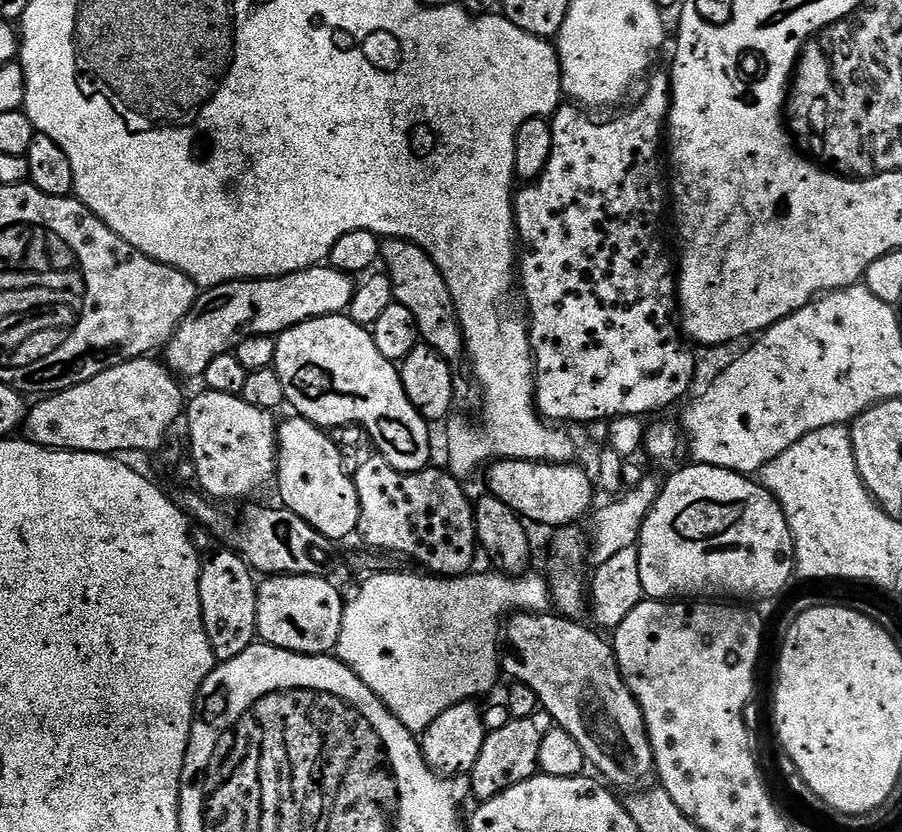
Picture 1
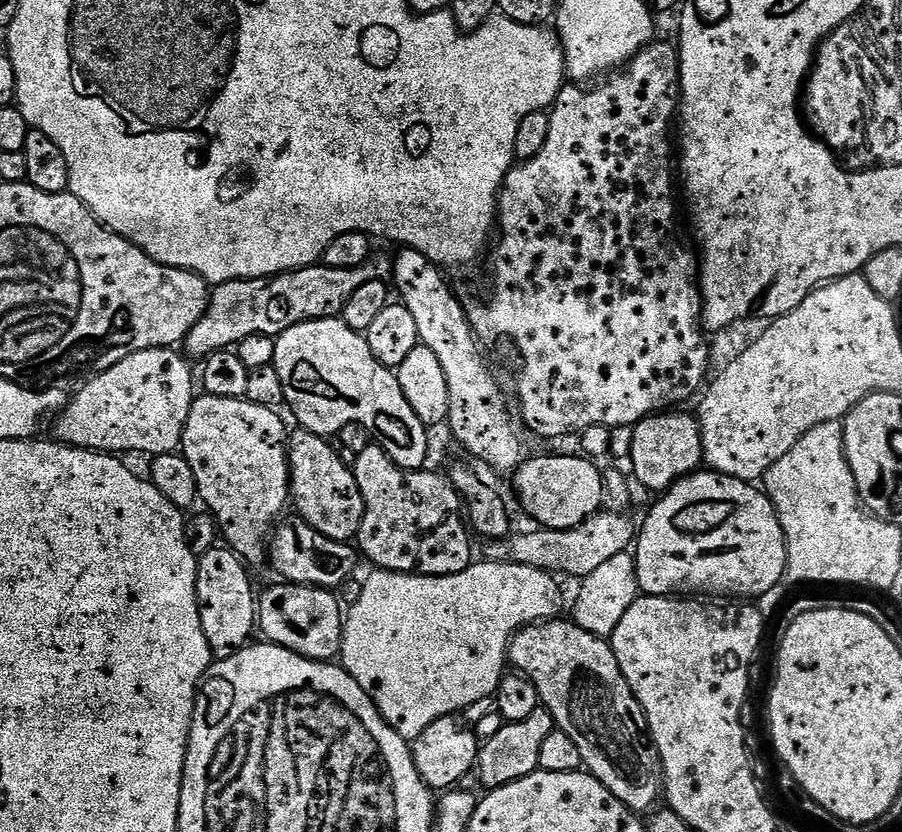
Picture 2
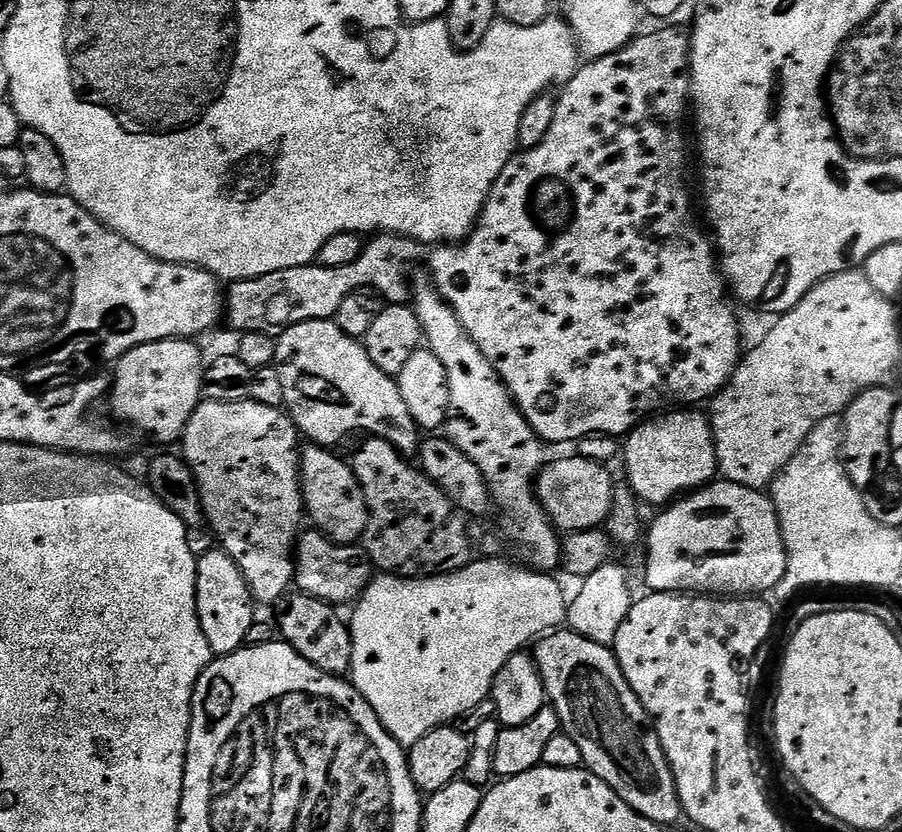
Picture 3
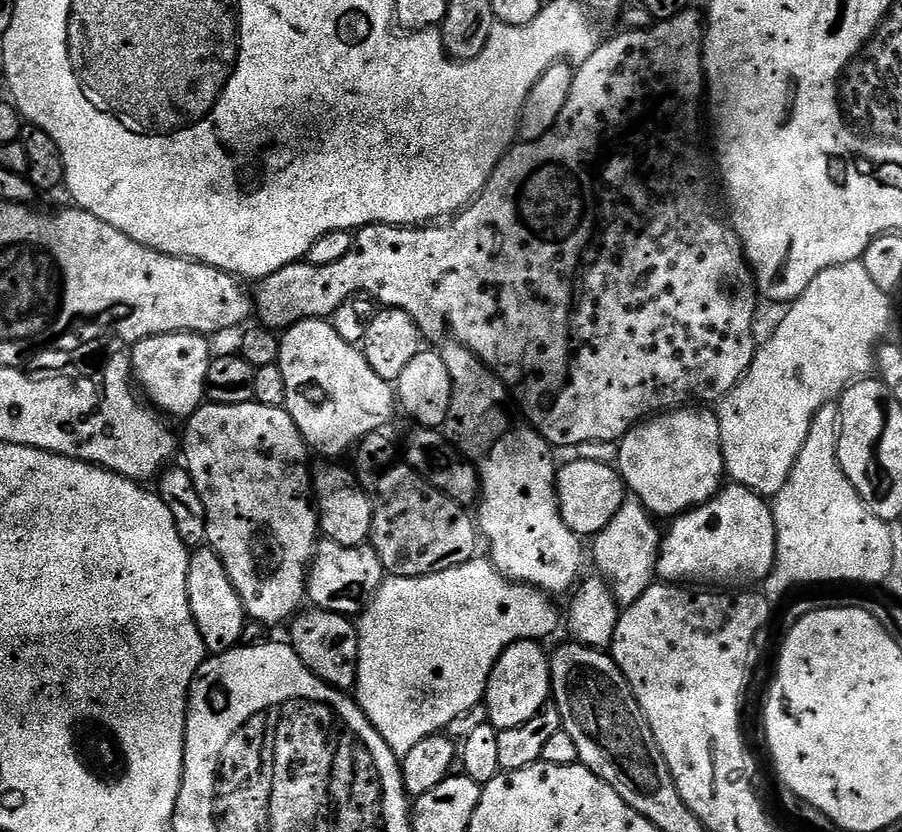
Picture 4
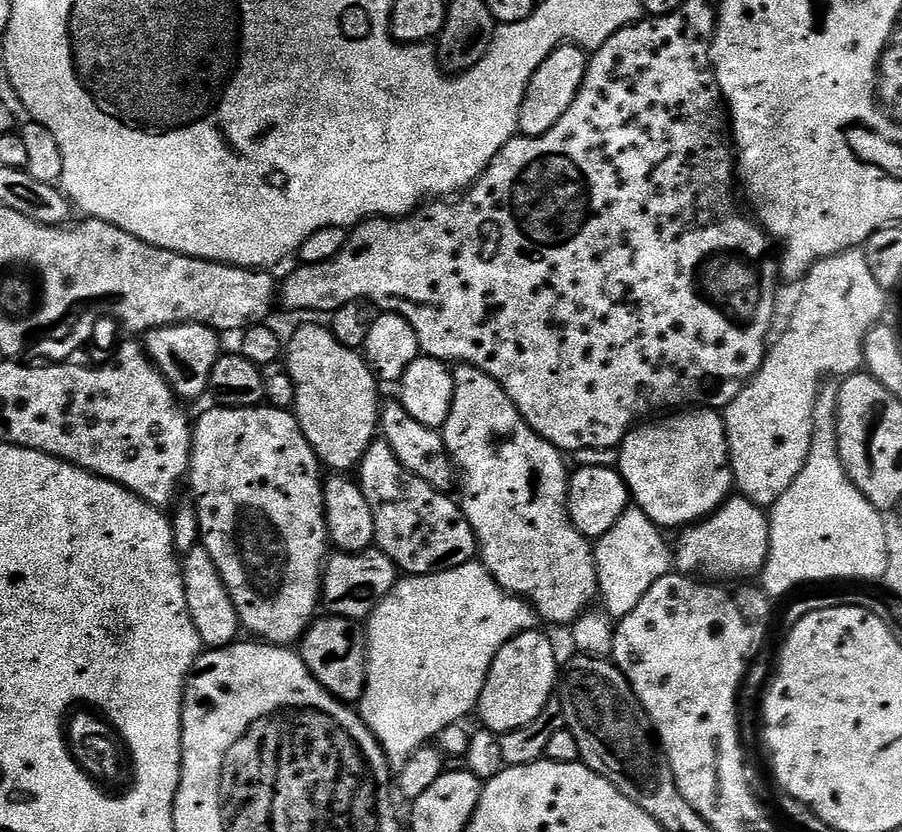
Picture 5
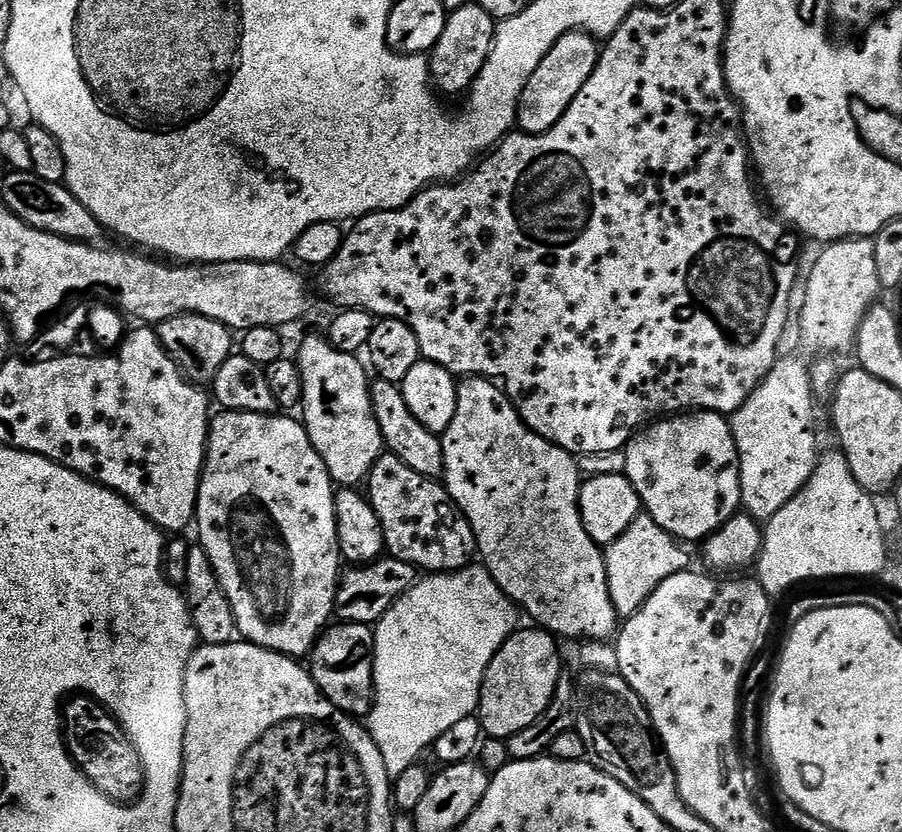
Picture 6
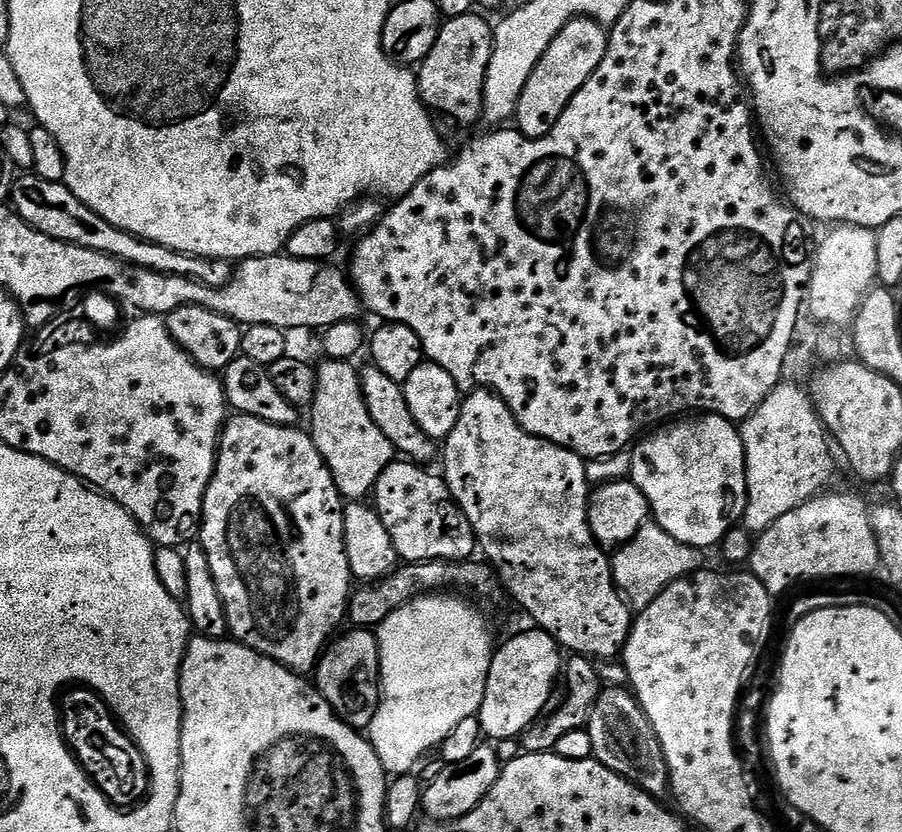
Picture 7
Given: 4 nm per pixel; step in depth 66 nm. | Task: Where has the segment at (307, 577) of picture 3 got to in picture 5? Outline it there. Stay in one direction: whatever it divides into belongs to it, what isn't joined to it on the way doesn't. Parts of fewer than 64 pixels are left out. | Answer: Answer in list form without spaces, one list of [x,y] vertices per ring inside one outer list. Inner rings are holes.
[[[373,546],[366,552],[337,551],[329,555],[324,567],[324,586],[322,600],[326,605],[327,615],[341,616],[357,622],[367,621],[380,603],[394,590],[396,581],[402,573],[390,558],[379,548]]]

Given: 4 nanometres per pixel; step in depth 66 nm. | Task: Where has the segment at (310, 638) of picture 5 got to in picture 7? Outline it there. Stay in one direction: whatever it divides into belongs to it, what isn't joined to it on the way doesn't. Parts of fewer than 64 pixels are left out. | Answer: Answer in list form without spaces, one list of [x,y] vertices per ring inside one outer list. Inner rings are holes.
[[[360,626],[356,632],[348,632],[337,635],[325,647],[320,663],[314,669],[315,687],[326,698],[326,702],[330,702],[330,706],[345,720],[351,728],[357,730],[367,730],[370,722],[374,718],[374,714],[380,709],[380,644],[376,640],[376,632],[369,630],[367,627]]]

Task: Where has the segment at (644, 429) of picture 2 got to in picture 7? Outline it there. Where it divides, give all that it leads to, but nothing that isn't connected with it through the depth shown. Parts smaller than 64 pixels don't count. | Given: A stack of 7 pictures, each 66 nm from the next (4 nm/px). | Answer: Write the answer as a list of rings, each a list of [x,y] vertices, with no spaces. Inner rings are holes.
[[[704,414],[699,418],[673,419],[657,427],[653,432],[656,433],[653,436],[645,435],[630,452],[630,479],[638,486],[638,490],[642,490],[650,509],[651,519],[659,524],[666,534],[672,535],[688,547],[701,550],[708,550],[715,544],[717,547],[724,537],[741,523],[748,505],[746,454],[739,427],[721,416]]]

